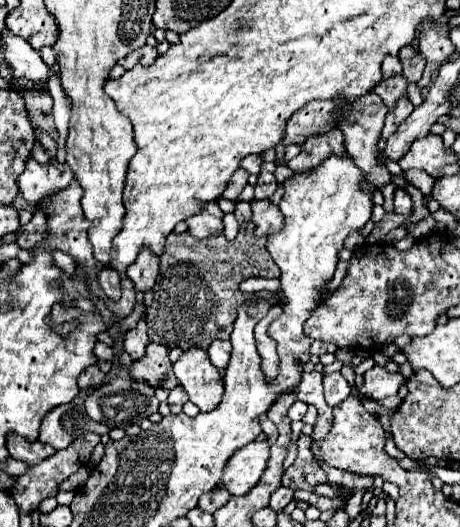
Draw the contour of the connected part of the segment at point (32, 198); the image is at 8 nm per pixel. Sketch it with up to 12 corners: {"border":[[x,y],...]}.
{"border":[[27,158],[17,184],[29,204],[69,186],[73,172],[51,160]]}

